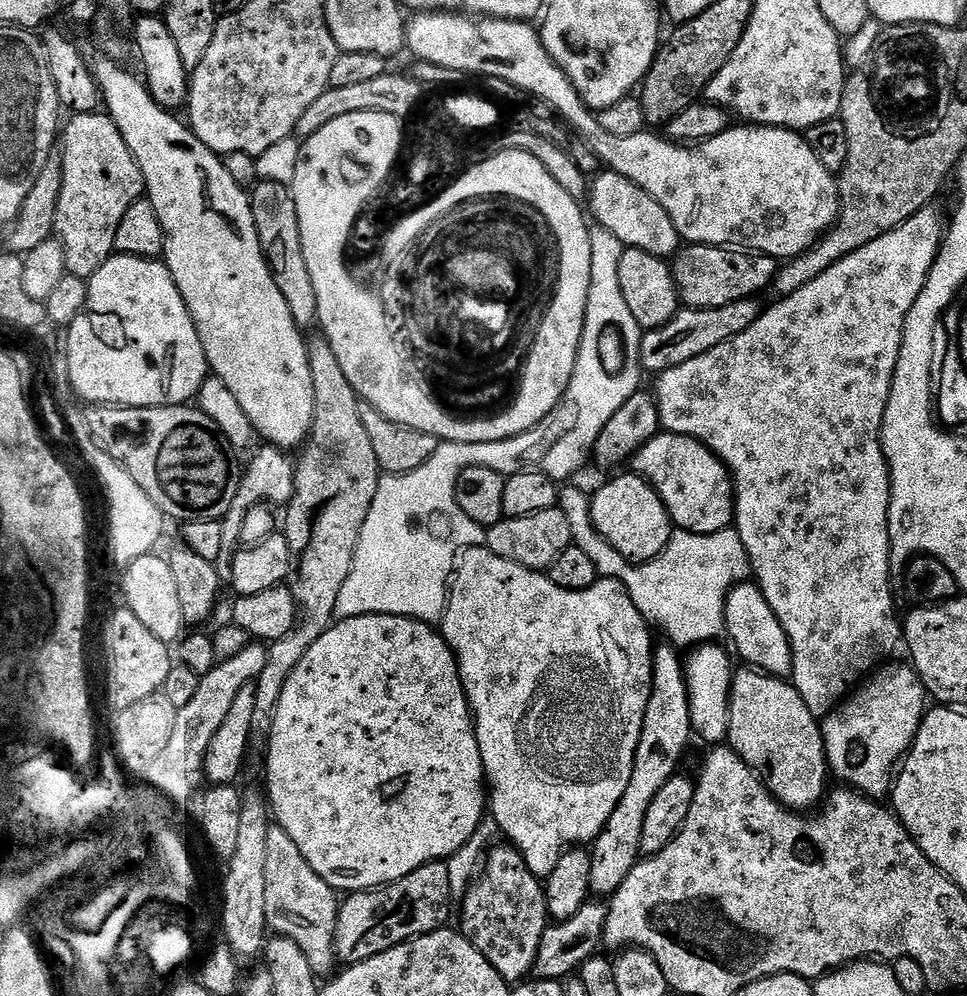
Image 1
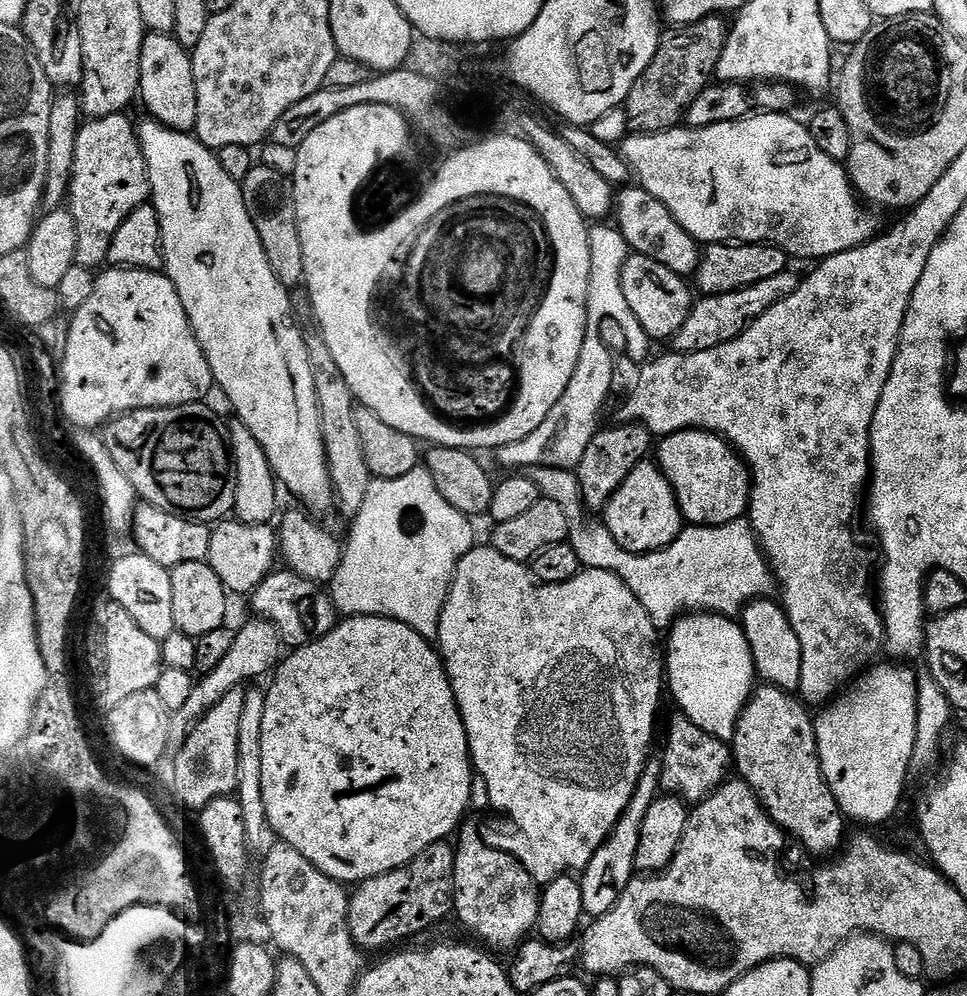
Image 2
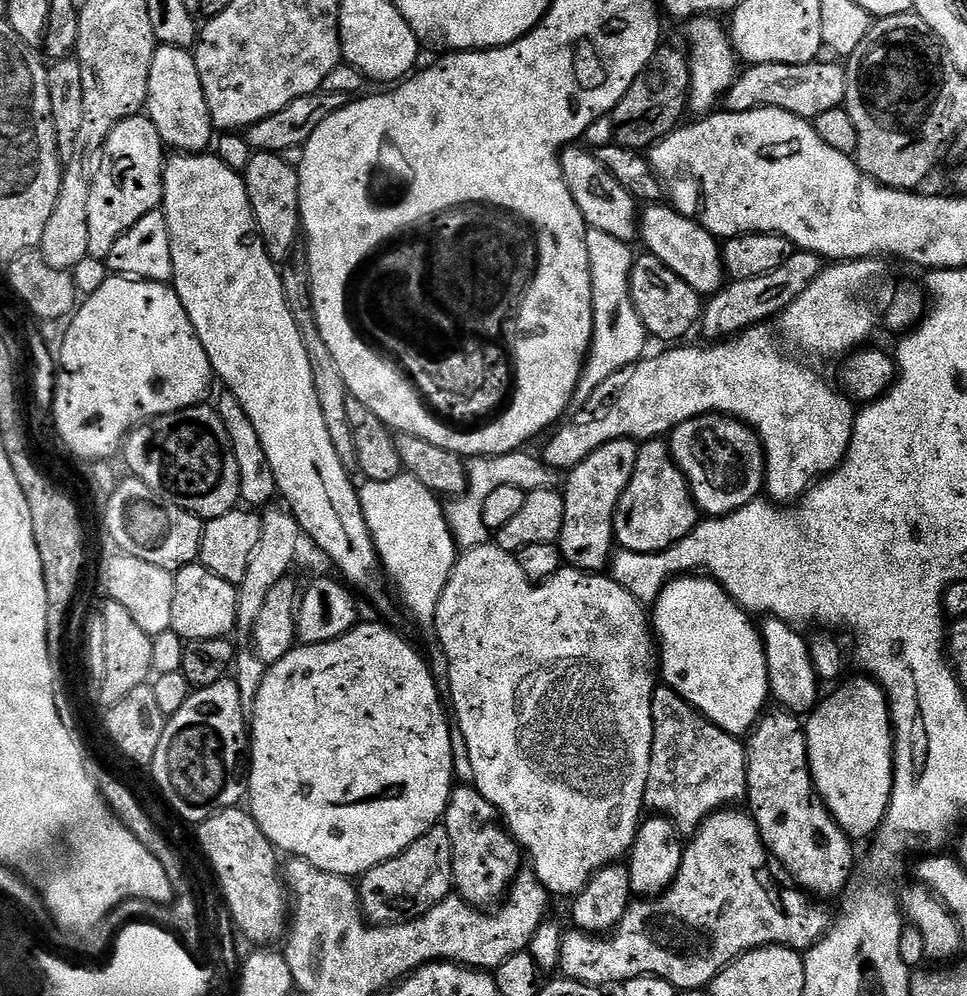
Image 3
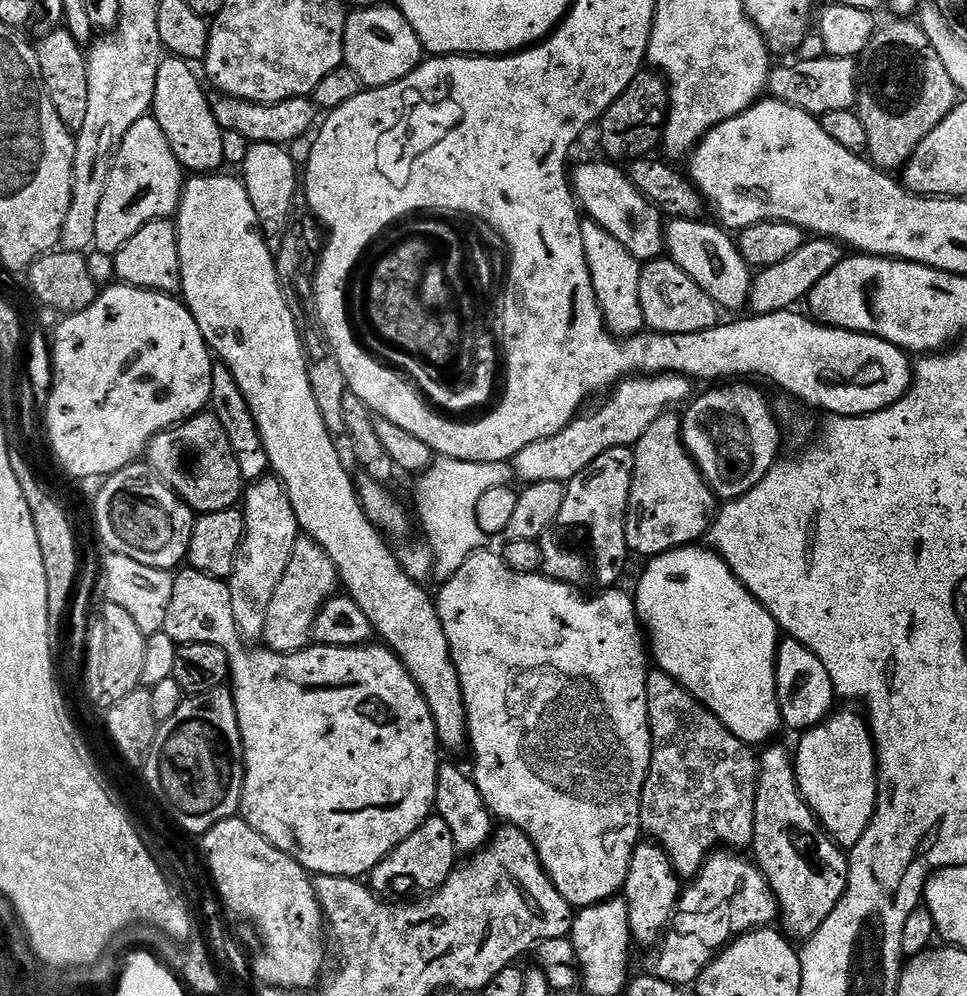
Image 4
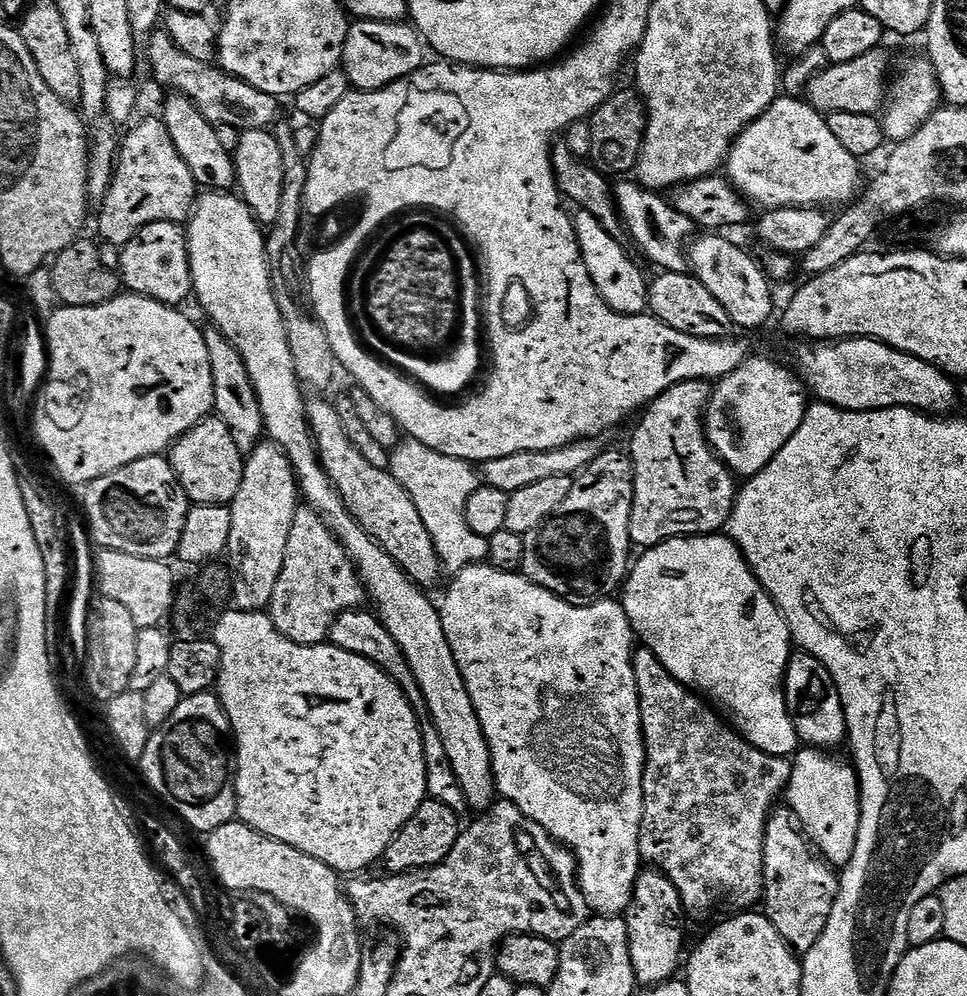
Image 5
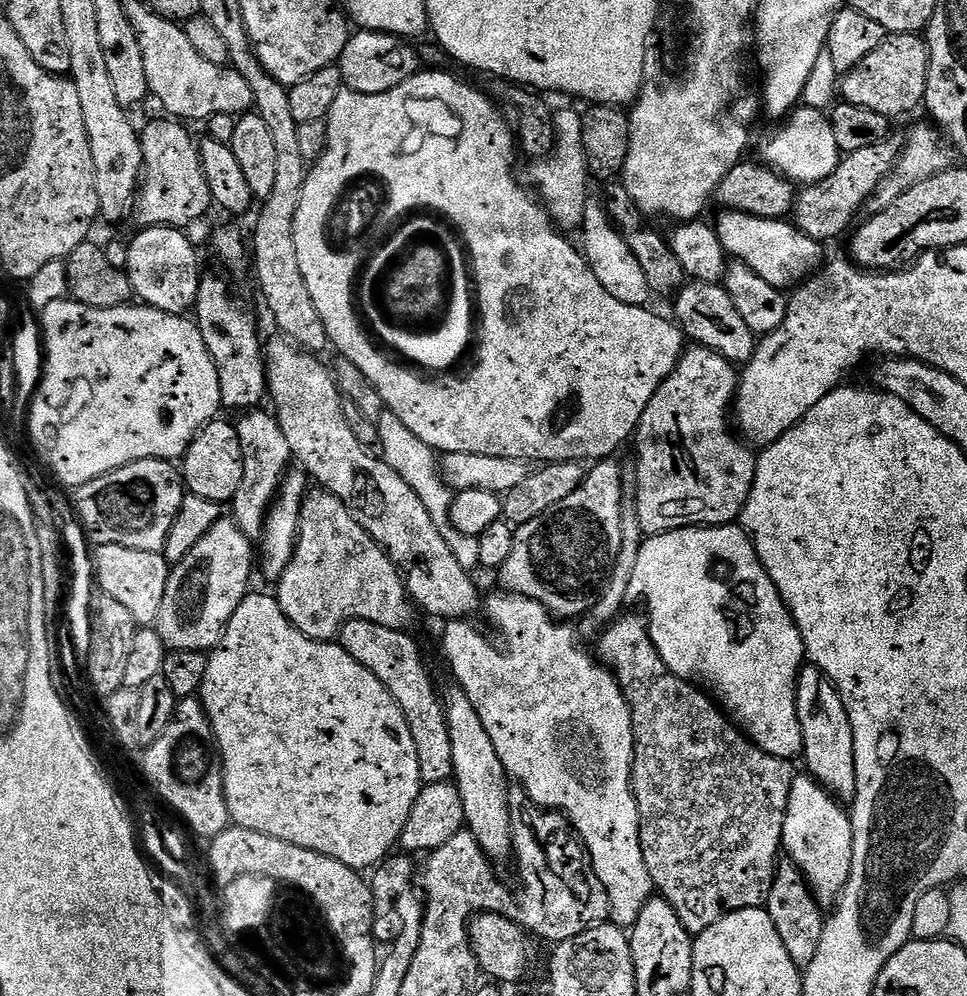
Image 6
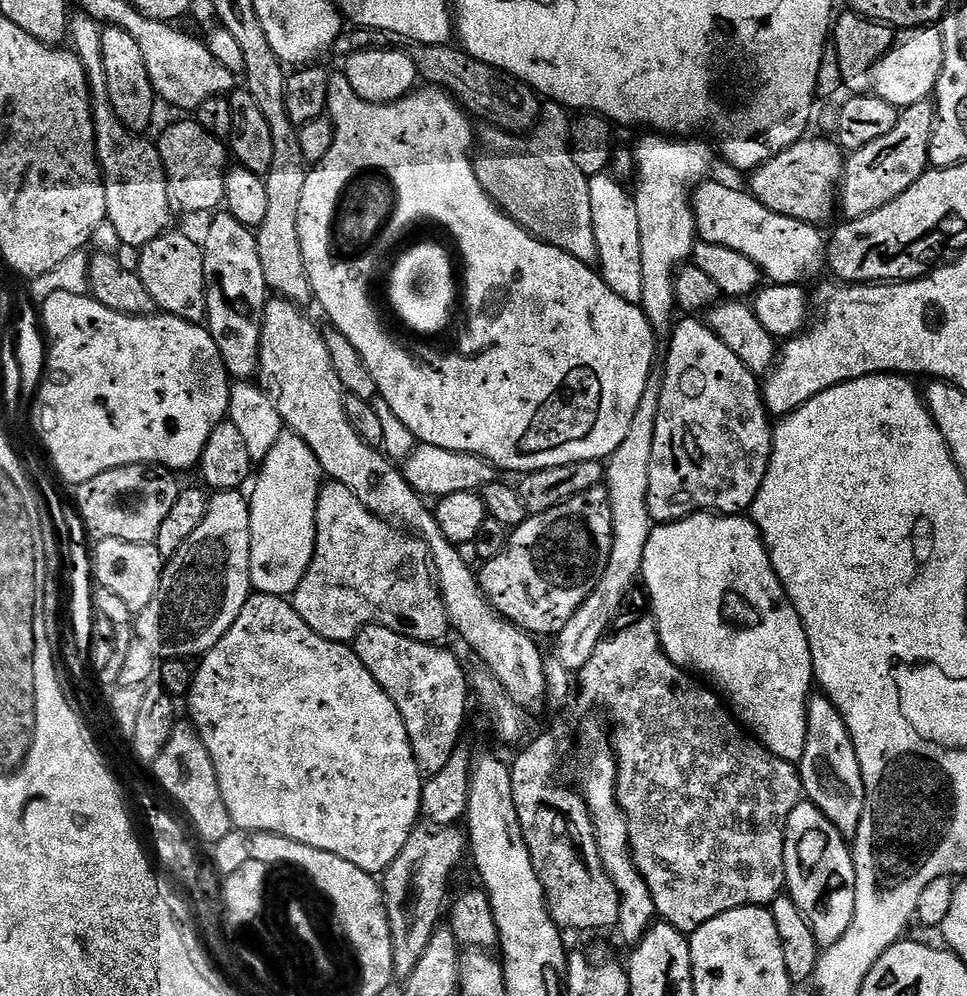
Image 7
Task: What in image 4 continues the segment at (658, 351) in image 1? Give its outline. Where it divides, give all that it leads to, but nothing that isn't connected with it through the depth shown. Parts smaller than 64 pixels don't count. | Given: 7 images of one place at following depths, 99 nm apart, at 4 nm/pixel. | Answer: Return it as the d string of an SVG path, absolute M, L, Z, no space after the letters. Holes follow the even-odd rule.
M810 238L785 261L775 266L761 269L752 280L748 308L753 315L787 311L807 297L812 288L825 277L844 257L843 247L836 241Z

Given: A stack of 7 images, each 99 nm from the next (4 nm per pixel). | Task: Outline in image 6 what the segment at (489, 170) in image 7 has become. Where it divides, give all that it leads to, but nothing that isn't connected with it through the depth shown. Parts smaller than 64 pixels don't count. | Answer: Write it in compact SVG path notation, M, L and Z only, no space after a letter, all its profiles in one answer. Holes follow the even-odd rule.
M572 108L557 109L555 118L555 146L548 157L537 159L530 172L532 180L540 192L545 211L549 212L561 229L576 228L583 225L585 210L589 205L588 184L590 178L588 161L582 146L583 115Z

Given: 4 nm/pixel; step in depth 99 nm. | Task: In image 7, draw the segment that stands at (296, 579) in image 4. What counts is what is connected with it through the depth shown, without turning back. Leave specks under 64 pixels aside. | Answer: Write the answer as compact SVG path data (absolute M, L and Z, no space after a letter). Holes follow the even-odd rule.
M335 482L325 483L321 487L320 497L318 498L318 510L316 511L316 549L314 550L314 558L310 562L302 582L298 582L296 591L292 593L290 603L292 609L302 618L302 622L306 622L306 626L310 626L310 630L314 630L314 634L339 644L348 644L355 641L357 634L368 624L381 624L406 638L417 640L423 644L436 644L443 641L440 639L446 634L449 635L450 632L446 606L440 597L440 585L436 583L434 569L430 563L428 543L415 534L409 534L403 527L376 516L366 506L362 506L362 502L358 502L358 498L350 489Z

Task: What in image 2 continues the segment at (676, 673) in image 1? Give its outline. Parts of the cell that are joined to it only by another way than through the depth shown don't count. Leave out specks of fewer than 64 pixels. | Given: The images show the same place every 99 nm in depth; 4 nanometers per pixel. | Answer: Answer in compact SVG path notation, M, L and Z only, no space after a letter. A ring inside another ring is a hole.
M649 759L622 818L618 818L618 822L606 838L606 842L602 842L602 846L594 854L594 858L590 858L588 865L582 869L579 882L582 886L582 906L585 917L595 918L606 914L606 910L610 910L614 906L614 902L618 902L618 898L622 898L622 890L626 890L626 886L633 880L636 872L638 838L642 834L642 822L661 791L661 767L662 764L659 759Z

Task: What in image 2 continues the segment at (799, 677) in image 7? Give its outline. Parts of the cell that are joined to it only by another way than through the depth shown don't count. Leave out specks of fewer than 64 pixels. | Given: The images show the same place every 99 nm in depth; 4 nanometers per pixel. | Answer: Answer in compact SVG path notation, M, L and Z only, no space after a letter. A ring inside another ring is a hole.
M694 612L681 615L667 636L666 688L676 699L680 707L677 709L706 734L731 742L740 712L752 697L758 680L744 629L735 619L727 616Z

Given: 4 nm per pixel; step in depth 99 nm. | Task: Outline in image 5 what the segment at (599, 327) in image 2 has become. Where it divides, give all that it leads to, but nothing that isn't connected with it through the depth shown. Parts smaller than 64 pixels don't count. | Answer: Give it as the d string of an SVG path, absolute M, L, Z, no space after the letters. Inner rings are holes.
M577 211L574 216L576 241L580 247L580 258L598 290L598 294L615 312L623 316L638 316L648 308L649 281L644 280L640 268L628 257L621 241L603 228L602 222L588 211Z

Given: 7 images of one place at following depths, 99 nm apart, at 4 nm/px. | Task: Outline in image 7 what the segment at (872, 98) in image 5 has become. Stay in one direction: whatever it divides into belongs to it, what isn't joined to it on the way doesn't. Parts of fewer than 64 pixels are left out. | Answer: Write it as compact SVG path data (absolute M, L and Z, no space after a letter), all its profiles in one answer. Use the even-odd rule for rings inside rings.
M939 27L901 28L895 33L890 50L876 63L871 91L895 108L914 106L935 93L945 58L944 33Z

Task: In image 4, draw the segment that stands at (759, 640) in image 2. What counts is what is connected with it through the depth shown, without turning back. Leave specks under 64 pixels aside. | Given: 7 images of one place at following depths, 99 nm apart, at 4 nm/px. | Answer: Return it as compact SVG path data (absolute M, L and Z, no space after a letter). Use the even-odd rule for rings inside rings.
M791 638L781 639L776 646L776 697L780 707L780 718L785 729L793 728L796 734L803 734L809 728L818 726L832 715L838 697L826 674L826 666L802 642Z

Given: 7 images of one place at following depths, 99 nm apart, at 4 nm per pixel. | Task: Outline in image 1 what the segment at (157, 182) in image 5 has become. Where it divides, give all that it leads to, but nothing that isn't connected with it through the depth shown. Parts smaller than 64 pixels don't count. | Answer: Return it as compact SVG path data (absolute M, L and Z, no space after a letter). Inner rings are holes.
M103 111L87 112L81 116L73 115L69 120L72 121L70 121L69 124L67 121L62 128L62 155L64 157L64 161L62 162L62 192L58 194L58 212L56 214L55 235L58 237L61 246L64 247L66 266L68 267L67 275L77 276L78 278L87 280L89 276L95 274L96 271L98 271L98 269L116 252L114 237L118 234L118 226L122 222L126 210L130 210L130 206L134 206L134 202L145 195L146 189L144 186L144 179L142 178L142 170L138 166L138 162L134 158L130 146L126 146L122 134L118 130L118 126L113 122L111 116L105 114Z

